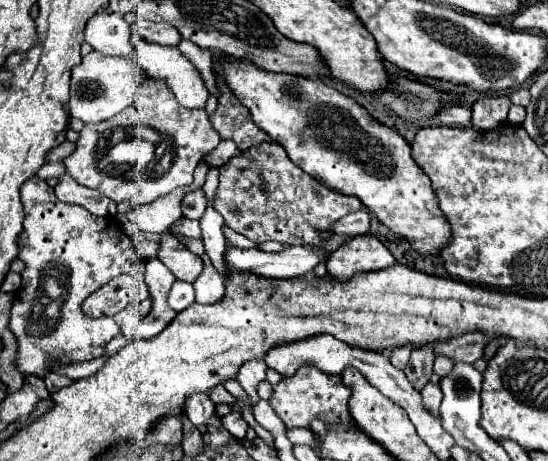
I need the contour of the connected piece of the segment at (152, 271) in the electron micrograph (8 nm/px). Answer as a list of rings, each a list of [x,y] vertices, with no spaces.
[[[158,258],[146,260],[146,282],[150,286],[153,309],[166,308],[166,296],[174,280],[176,280],[174,274]]]

